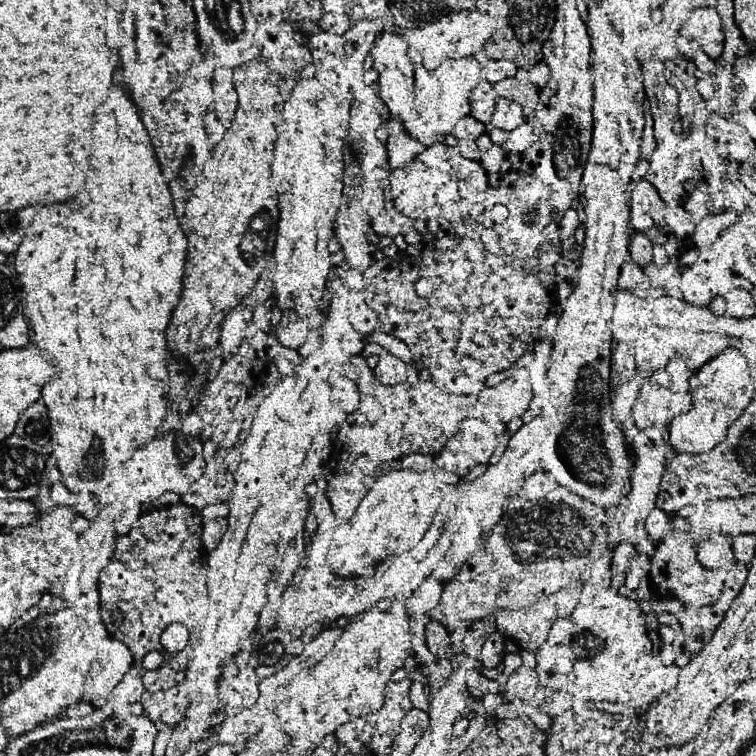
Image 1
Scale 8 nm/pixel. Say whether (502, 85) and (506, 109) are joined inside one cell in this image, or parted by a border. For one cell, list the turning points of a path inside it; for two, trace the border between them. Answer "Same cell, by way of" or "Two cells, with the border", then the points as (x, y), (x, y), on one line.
Two cells, with the border (498, 99), (506, 98), (509, 100), (513, 100), (513, 102), (519, 104), (519, 106), (522, 108), (525, 120)

